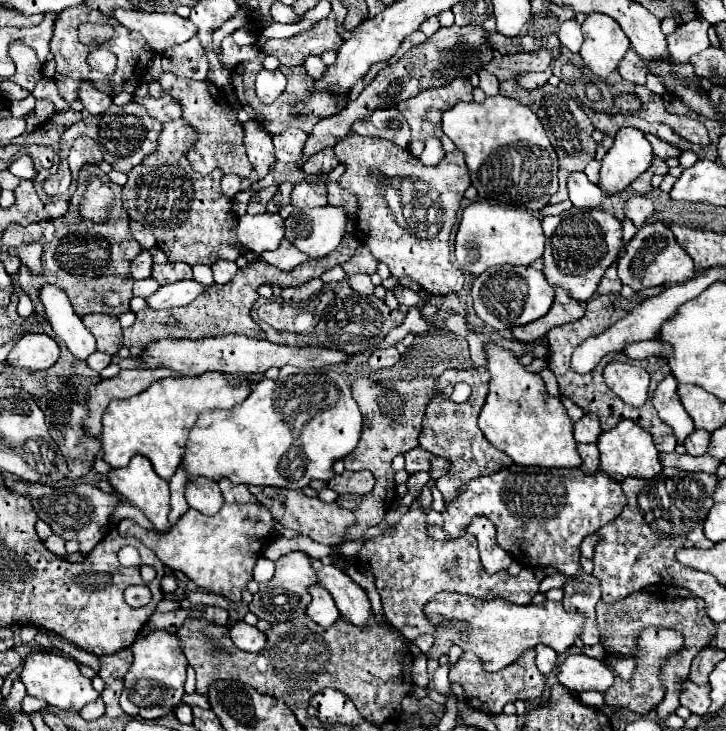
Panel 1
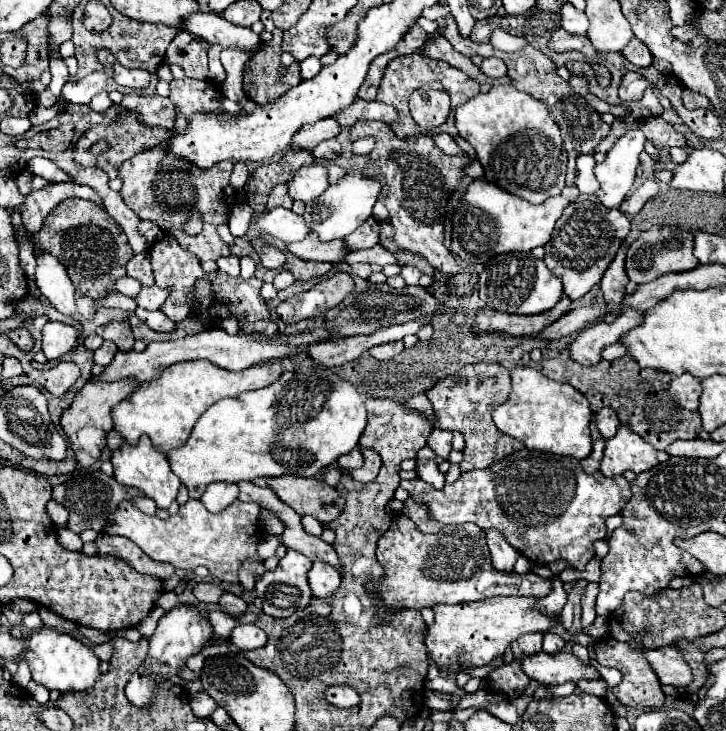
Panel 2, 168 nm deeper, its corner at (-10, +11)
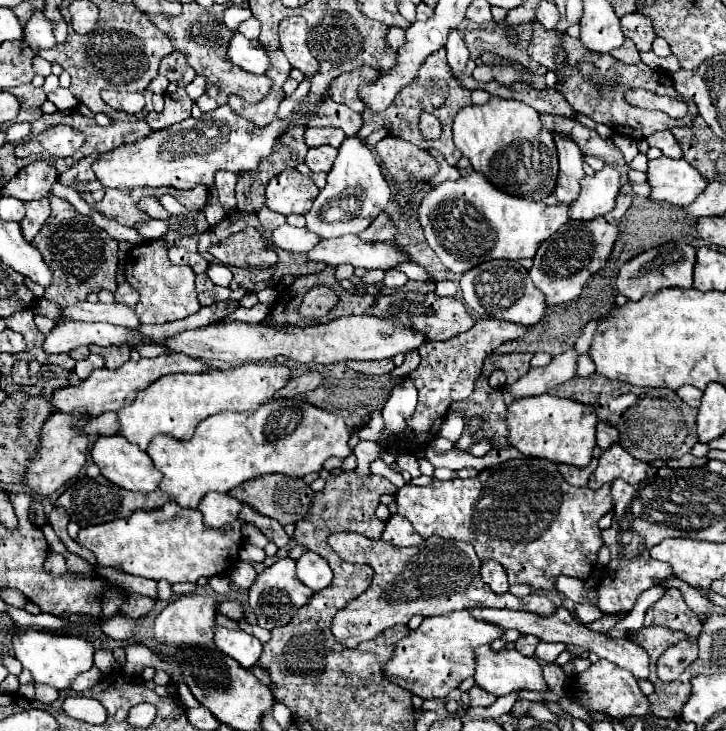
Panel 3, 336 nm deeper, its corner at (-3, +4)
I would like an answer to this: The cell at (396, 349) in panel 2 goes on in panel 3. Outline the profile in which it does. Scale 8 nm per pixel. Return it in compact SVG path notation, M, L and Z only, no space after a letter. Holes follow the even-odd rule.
M373 360L373 362L347 362L347 368L367 374L367 376L379 376L379 374L389 374L395 364L393 360Z

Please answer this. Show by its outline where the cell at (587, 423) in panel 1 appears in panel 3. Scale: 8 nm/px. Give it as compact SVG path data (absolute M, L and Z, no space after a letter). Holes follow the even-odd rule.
M599 422L599 424L597 424L597 446L599 446L601 450L607 450L609 446L613 446L613 444L617 444L617 442L619 442L619 432L617 432L617 428L609 426L607 422Z

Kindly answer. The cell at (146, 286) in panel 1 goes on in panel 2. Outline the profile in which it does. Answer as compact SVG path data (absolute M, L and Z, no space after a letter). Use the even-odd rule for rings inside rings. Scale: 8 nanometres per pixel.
M122 277L118 283L116 283L116 289L122 293L122 295L130 295L130 297L136 297L136 293L142 289L142 283L132 279L132 277Z

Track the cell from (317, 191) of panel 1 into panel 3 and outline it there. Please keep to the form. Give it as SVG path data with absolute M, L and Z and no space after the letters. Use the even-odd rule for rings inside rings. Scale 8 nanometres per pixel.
M289 168L269 180L265 188L265 206L271 212L279 212L283 216L307 214L317 194L319 188L311 180L311 176Z

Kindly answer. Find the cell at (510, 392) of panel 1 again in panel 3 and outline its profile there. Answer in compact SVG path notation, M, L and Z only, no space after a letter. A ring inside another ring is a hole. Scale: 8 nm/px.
M549 394L521 398L513 400L513 404L507 410L507 440L525 456L585 468L593 458L597 420L599 418L595 416L595 410L591 406L579 404L575 400L555 398Z

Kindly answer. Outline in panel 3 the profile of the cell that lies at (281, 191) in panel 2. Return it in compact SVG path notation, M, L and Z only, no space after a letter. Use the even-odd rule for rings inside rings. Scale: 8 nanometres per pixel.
M265 206L257 212L257 216L259 216L259 220L261 220L263 230L275 230L275 228L279 228L279 226L283 226L283 224L287 222L285 216L275 214L275 212L271 212L271 210L265 208Z

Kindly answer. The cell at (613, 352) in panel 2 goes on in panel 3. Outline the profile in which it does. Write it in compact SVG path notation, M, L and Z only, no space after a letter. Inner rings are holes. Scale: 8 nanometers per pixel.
M583 354L579 356L579 364L577 364L577 376L591 376L595 372L595 364L591 362L589 354Z

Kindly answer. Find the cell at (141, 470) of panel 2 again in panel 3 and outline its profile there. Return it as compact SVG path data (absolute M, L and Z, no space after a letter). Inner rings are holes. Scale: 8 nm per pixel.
M121 434L99 436L91 448L91 460L99 466L101 474L107 480L111 480L113 484L117 484L125 490L133 490L133 492L155 492L159 486L159 480L163 478L163 474L155 468L149 454L139 450L139 446L127 442Z

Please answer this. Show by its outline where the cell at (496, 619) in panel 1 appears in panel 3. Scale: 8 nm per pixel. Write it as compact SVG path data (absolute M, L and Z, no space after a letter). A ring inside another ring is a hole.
M467 610L451 612L445 616L431 616L421 622L417 630L411 630L403 640L393 648L391 660L381 668L383 676L409 690L411 694L423 700L443 700L451 690L455 690L465 678L475 672L475 654L473 648L491 644L503 634L495 624L475 620Z

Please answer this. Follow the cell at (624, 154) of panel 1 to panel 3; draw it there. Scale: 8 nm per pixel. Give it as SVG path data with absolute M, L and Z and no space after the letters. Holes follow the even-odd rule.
M605 166L595 176L585 176L579 184L581 184L579 198L569 206L569 218L571 220L593 220L593 218L603 216L603 214L607 214L607 212L613 210L615 196L619 194L619 188L621 188L621 184L619 184L619 172L613 170L613 166Z

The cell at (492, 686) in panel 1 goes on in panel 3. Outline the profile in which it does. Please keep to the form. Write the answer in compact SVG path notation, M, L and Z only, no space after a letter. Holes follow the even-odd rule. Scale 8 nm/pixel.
M521 636L521 638L515 642L515 648L517 648L521 654L533 654L537 644L539 644L539 638L537 638L537 636Z

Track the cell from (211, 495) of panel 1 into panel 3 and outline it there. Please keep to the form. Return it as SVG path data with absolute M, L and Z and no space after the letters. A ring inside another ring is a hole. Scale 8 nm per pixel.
M209 492L199 504L199 510L203 512L203 524L215 530L237 520L241 508L243 504L239 500L221 492Z

